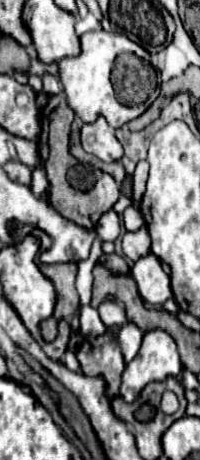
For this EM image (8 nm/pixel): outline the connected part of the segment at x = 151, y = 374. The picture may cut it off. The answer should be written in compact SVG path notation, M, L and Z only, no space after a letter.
M151 330L145 334L139 354L125 366L119 394L125 402L135 402L149 382L179 376L181 370L175 340L165 330Z

